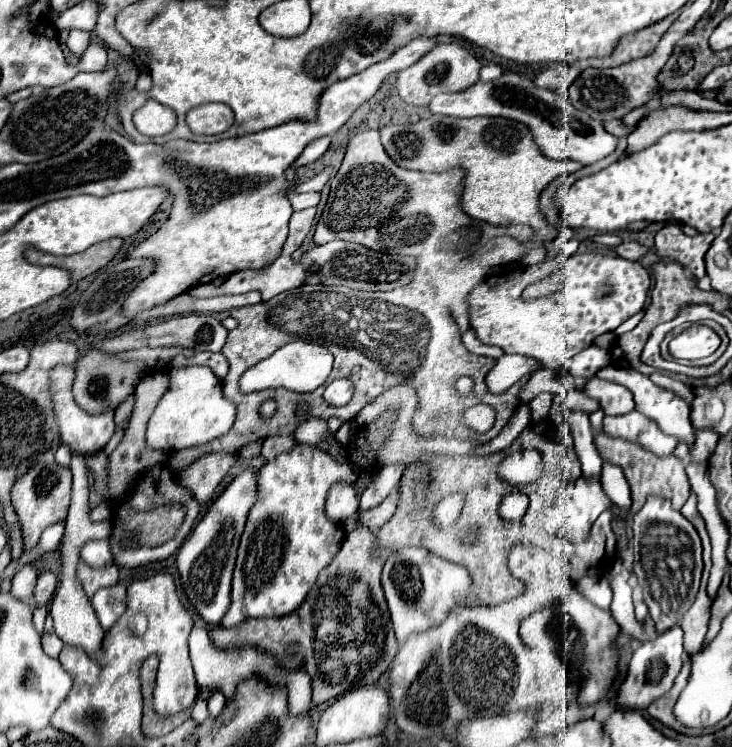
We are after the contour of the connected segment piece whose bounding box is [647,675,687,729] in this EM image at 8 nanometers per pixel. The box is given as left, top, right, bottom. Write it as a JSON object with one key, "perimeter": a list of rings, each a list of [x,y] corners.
{"perimeter":[[[677,675],[671,691],[665,693],[661,699],[655,699],[655,701],[647,707],[647,713],[649,713],[653,719],[661,721],[663,725],[667,725],[667,727],[671,727],[671,729],[677,729],[679,725],[675,723],[675,717],[673,717],[673,705],[675,705],[675,701],[677,701],[677,697],[679,697],[679,693],[683,691],[685,685],[687,685],[685,675]]]}

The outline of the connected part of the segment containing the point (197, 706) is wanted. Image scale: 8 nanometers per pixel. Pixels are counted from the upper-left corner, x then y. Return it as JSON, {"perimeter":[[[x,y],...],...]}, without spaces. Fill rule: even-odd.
{"perimeter":[[[201,697],[195,699],[191,717],[193,717],[193,721],[197,721],[197,723],[201,723],[201,721],[205,721],[205,719],[209,717],[209,713],[207,713],[207,701],[205,701],[205,699],[201,699]]]}

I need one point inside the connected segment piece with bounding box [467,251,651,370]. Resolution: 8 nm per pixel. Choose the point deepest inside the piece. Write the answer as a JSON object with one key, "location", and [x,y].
{"location":[603,291]}

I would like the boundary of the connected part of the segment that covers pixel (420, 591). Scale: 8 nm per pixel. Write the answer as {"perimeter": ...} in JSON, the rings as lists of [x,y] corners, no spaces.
{"perimeter":[[[403,547],[391,553],[381,573],[381,585],[397,641],[403,643],[407,635],[439,625],[445,619],[447,611],[459,605],[461,599],[465,599],[469,583],[471,577],[467,575],[465,567],[449,563],[423,547]]]}

